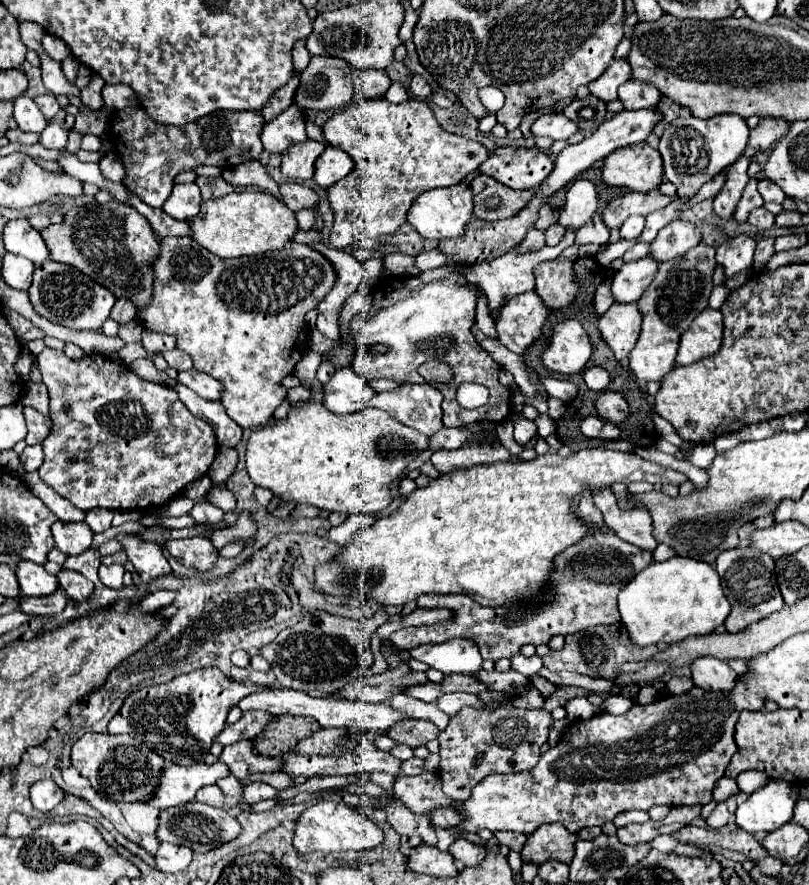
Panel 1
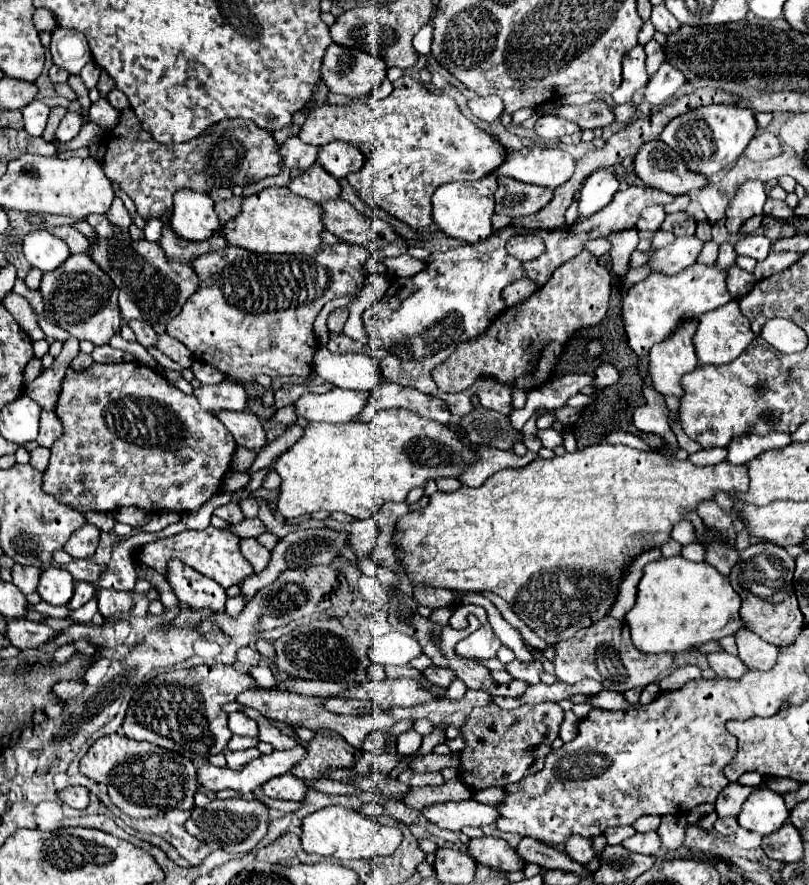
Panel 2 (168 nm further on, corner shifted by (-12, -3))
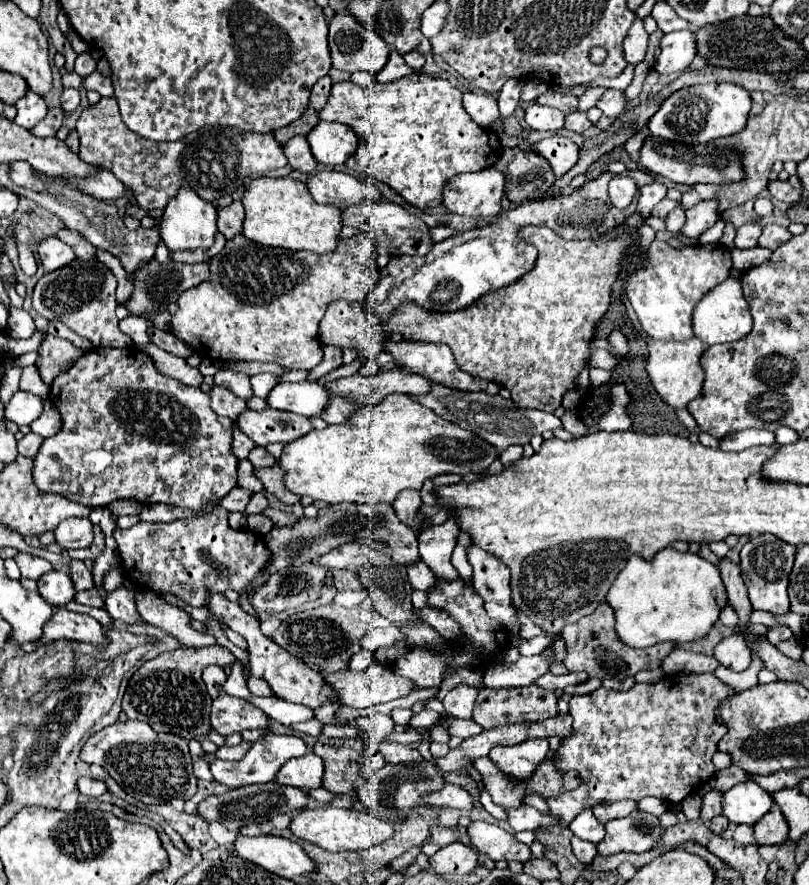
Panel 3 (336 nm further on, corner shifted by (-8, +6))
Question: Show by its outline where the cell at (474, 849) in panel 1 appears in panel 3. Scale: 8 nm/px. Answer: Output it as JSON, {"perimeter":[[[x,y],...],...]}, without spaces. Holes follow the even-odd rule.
{"perimeter":[[[471,822],[469,828],[469,838],[473,842],[473,846],[489,856],[491,860],[519,860],[519,862],[527,862],[531,858],[531,850],[527,844],[515,840],[515,836],[507,830],[503,830],[497,824],[489,824],[489,822]]]}

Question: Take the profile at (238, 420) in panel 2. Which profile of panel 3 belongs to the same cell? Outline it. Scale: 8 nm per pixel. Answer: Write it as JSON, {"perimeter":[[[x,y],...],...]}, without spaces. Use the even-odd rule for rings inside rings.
{"perimeter":[[[265,408],[261,412],[247,410],[245,414],[239,416],[237,426],[257,446],[267,446],[273,442],[289,444],[313,430],[309,418],[293,412],[273,410],[273,408]]]}

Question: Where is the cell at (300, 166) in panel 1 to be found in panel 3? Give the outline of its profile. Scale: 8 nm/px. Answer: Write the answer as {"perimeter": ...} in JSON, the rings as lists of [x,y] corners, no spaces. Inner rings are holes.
{"perimeter":[[[337,170],[315,172],[307,180],[307,188],[319,204],[333,204],[341,210],[367,200],[381,200],[379,188]]]}

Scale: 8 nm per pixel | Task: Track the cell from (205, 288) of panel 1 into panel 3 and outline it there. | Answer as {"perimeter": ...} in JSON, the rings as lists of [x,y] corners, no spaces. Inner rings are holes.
{"perimeter":[[[359,234],[353,238],[343,238],[339,240],[339,246],[333,254],[313,254],[313,252],[293,252],[293,250],[285,250],[285,248],[269,248],[269,246],[261,246],[257,242],[247,240],[245,236],[235,236],[233,240],[229,240],[225,244],[223,254],[215,256],[211,262],[211,276],[209,282],[201,282],[195,288],[185,290],[179,296],[179,308],[173,314],[171,322],[169,322],[169,332],[173,336],[177,336],[179,340],[187,342],[193,350],[207,350],[207,354],[203,356],[211,356],[213,360],[221,360],[221,362],[229,362],[229,360],[257,360],[257,362],[275,362],[279,366],[283,366],[285,370],[311,370],[313,366],[317,366],[323,358],[323,348],[319,342],[319,322],[329,306],[329,302],[333,300],[349,300],[349,302],[365,302],[365,298],[373,292],[373,286],[377,286],[377,282],[381,280],[381,272],[377,266],[377,252],[375,252],[375,242],[367,236],[367,234]]]}

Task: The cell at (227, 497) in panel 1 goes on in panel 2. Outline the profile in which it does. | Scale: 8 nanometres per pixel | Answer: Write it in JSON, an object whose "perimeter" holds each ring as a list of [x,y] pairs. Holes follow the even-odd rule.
{"perimeter":[[[253,497],[241,499],[241,501],[239,501],[239,507],[241,507],[241,511],[243,511],[245,517],[255,517],[257,511],[259,511],[259,505],[257,505],[257,501],[255,501]]]}

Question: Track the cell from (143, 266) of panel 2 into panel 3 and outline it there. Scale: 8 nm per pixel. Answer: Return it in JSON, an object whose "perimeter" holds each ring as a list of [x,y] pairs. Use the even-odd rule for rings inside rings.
{"perimeter":[[[151,260],[149,264],[141,266],[141,270],[137,270],[137,274],[133,276],[133,284],[135,284],[135,292],[133,296],[127,300],[127,310],[135,316],[143,316],[149,314],[151,322],[155,324],[155,328],[165,330],[165,326],[171,320],[169,312],[157,312],[159,306],[169,304],[169,302],[177,302],[179,294],[201,284],[203,280],[209,278],[209,264],[181,264],[181,262],[171,262],[169,266],[161,266],[157,260]]]}

